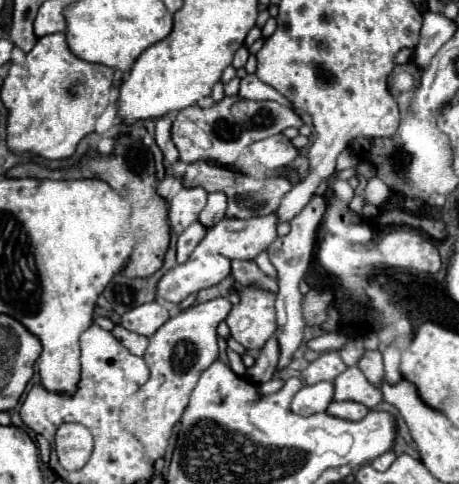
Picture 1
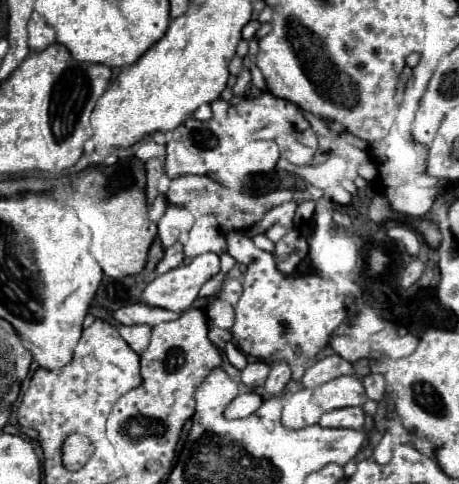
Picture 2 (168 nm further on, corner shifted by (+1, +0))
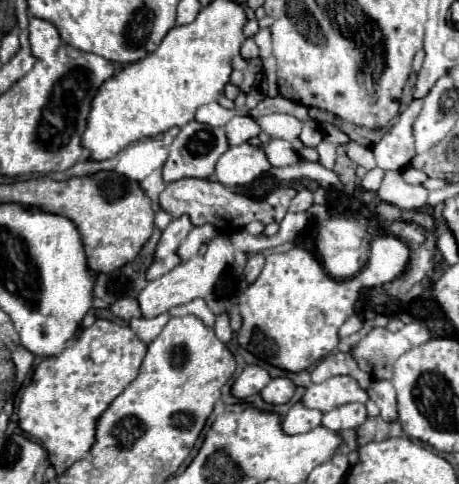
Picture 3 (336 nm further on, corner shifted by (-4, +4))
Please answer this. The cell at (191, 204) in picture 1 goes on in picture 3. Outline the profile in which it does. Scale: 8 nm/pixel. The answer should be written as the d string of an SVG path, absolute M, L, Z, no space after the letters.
M178 216L174 218L168 228L162 232L162 238L160 238L160 244L158 244L158 250L156 250L156 260L162 260L166 258L170 252L176 252L180 242L186 238L186 234L194 228L194 224L190 222L190 218L184 216Z

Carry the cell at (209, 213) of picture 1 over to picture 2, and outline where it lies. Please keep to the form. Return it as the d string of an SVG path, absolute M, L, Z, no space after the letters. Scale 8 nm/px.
M211 214L197 218L193 228L189 230L189 236L185 242L185 254L189 258L193 258L193 256L199 256L203 252L223 254L225 250L227 250L227 242L219 230L217 218L213 218Z

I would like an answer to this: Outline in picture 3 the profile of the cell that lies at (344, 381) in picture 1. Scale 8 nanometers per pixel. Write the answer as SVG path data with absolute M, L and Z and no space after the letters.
M334 376L320 384L310 384L302 396L306 408L316 408L320 412L328 412L342 404L350 402L366 402L368 394L354 382L350 376Z

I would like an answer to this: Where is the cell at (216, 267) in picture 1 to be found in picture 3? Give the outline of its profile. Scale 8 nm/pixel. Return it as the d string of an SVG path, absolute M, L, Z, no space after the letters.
M222 238L222 248L214 248L212 244L208 244L206 252L202 256L180 262L174 270L170 270L162 278L156 278L156 280L146 284L146 288L138 294L138 304L140 304L142 316L144 318L154 318L154 316L158 316L158 314L162 314L162 312L166 312L166 310L170 310L174 306L188 304L194 298L210 296L212 290L214 290L216 280L222 274L222 270L226 266L230 266L232 260L234 260L234 248L232 248L232 244L228 240Z

